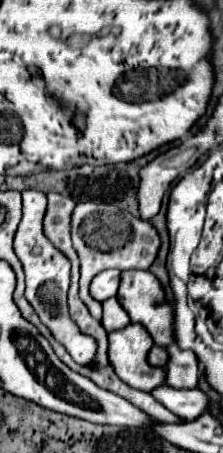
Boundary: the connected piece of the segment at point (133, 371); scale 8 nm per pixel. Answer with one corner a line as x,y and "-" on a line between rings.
130,323
120,331
112,331
108,333
108,341
110,363
126,385
150,393
166,383
164,369
150,367
146,361
146,353
152,349
154,341
142,325

